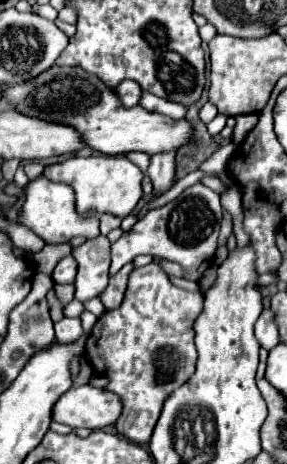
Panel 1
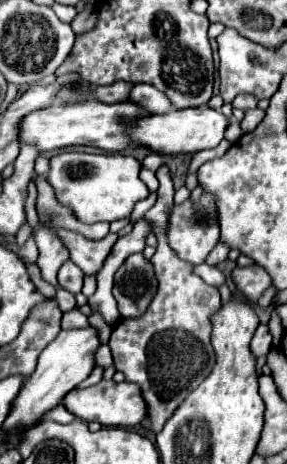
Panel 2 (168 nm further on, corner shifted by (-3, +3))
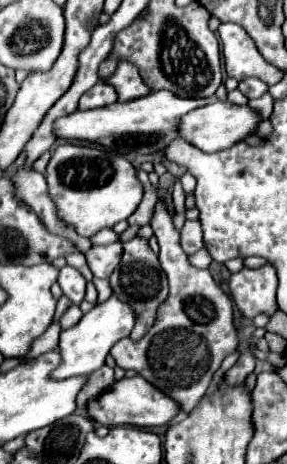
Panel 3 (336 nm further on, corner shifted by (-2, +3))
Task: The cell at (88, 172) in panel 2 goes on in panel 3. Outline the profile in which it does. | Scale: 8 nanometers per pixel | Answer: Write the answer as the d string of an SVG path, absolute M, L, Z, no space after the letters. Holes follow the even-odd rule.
M64 143L64 145L58 145L54 151L52 151L52 159L48 163L48 169L46 169L46 181L48 181L48 191L50 191L50 197L58 209L58 217L74 227L74 231L80 235L80 237L92 237L96 235L100 229L106 229L106 227L114 227L118 221L124 221L128 219L136 207L140 205L142 201L142 183L138 181L138 175L136 175L136 169L132 167L130 161L126 161L124 157L120 155L104 155L104 153L96 153L96 147L88 147L88 145L74 145L74 143Z

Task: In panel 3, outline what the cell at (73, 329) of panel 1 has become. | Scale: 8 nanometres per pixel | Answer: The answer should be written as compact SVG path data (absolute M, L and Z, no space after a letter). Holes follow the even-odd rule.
M70 305L70 307L66 309L66 313L60 317L60 329L64 331L64 329L74 327L74 325L80 321L80 317L82 317L80 307L78 307L78 305Z

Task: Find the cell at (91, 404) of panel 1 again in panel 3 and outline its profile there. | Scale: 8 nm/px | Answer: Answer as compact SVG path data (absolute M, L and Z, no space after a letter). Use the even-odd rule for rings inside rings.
M124 377L122 381L116 381L116 385L112 385L112 389L108 389L108 393L104 393L104 397L96 397L96 401L88 403L88 413L94 421L112 427L112 425L134 425L134 427L164 427L168 425L178 413L180 413L180 405L168 397L166 393L162 393L160 389L156 389L152 383L148 383L144 377Z

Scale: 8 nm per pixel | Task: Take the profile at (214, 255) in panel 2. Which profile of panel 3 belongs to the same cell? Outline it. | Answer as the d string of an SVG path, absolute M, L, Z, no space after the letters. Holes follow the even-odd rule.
M200 249L200 251L196 251L194 255L190 255L190 257L188 257L188 261L190 261L194 267L208 269L208 265L212 263L212 257L208 255L208 251L206 251L206 249Z

